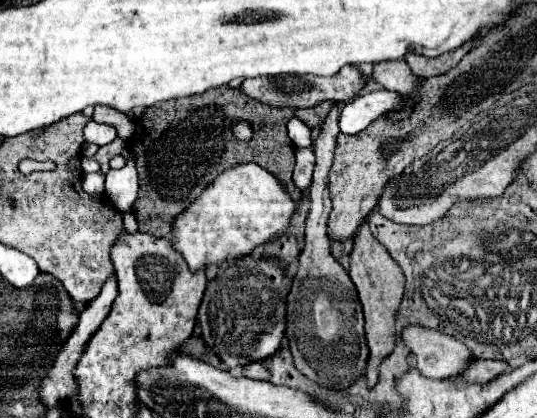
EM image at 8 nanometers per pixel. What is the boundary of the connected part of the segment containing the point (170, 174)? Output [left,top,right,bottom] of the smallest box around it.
[128,85,304,237]

